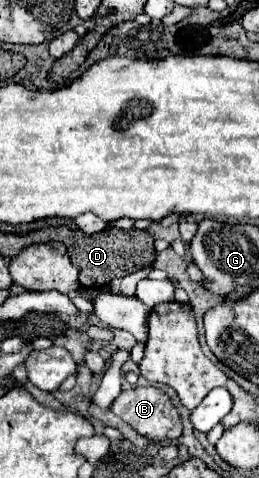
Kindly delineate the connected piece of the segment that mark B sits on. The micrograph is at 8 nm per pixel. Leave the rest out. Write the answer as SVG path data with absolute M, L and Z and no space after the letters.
M145 386L145 388L129 388L123 390L111 404L111 410L123 418L133 430L137 430L141 436L145 436L147 440L153 440L157 444L169 442L169 440L177 440L181 436L183 424L179 418L179 412L173 408L171 400L167 394L163 394L161 390L153 388L153 386Z

